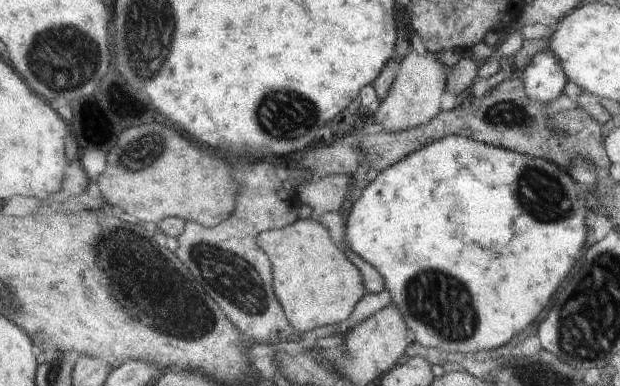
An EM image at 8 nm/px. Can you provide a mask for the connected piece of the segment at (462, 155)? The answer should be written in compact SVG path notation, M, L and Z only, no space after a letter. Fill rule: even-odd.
M449 135L408 154L393 166L378 172L376 178L360 190L360 196L352 203L346 218L344 244L378 272L392 298L391 304L396 306L406 329L410 329L414 341L420 346L436 348L443 353L468 355L481 350L489 351L505 345L514 335L522 332L525 326L532 324L542 312L542 308L548 304L552 292L558 288L558 282L570 272L584 246L588 231L584 224L588 202L588 198L584 196L585 192L584 186L578 184L556 164L545 159L494 147L459 135Z

